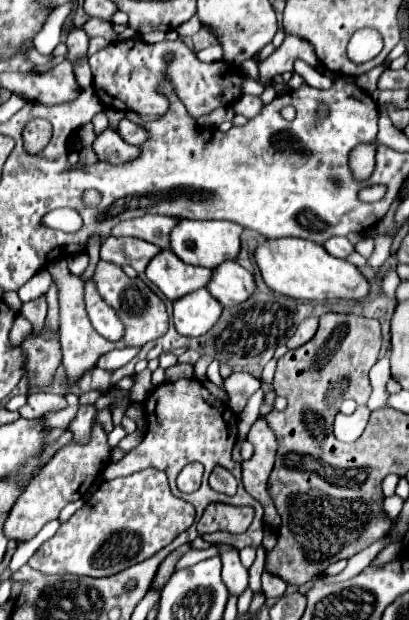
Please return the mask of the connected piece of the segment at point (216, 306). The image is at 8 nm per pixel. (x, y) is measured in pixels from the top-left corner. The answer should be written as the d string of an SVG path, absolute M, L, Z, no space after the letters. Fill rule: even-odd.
M202 288L174 302L174 326L182 336L204 336L220 320L222 310L220 302Z

